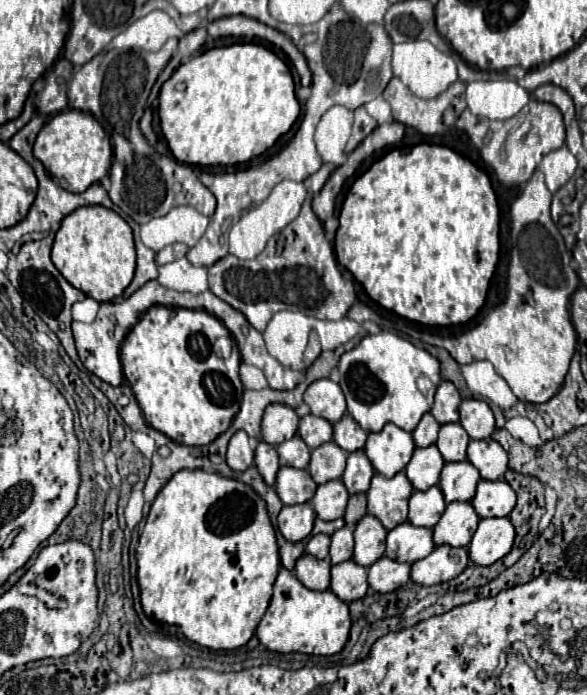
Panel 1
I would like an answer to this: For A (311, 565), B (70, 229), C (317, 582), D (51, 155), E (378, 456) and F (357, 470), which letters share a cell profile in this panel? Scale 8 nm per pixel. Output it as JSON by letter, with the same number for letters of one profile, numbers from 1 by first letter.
{"A":1,"B":2,"C":1,"D":3,"E":4,"F":5}

